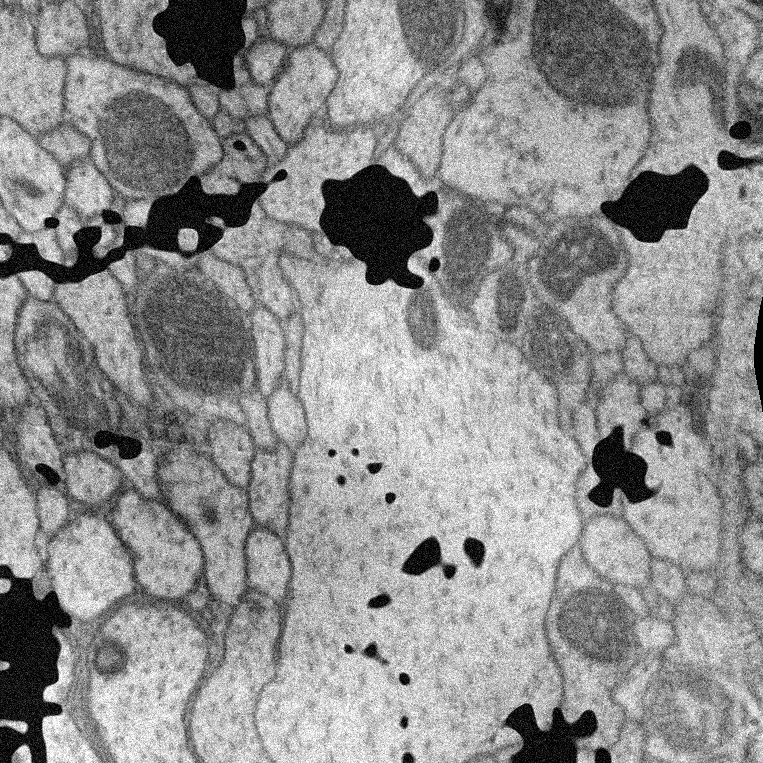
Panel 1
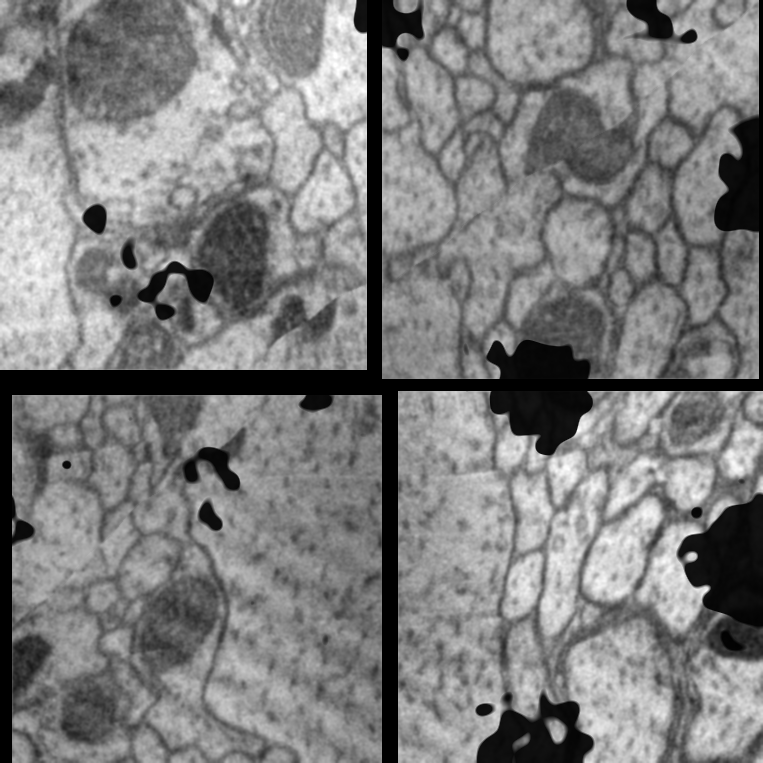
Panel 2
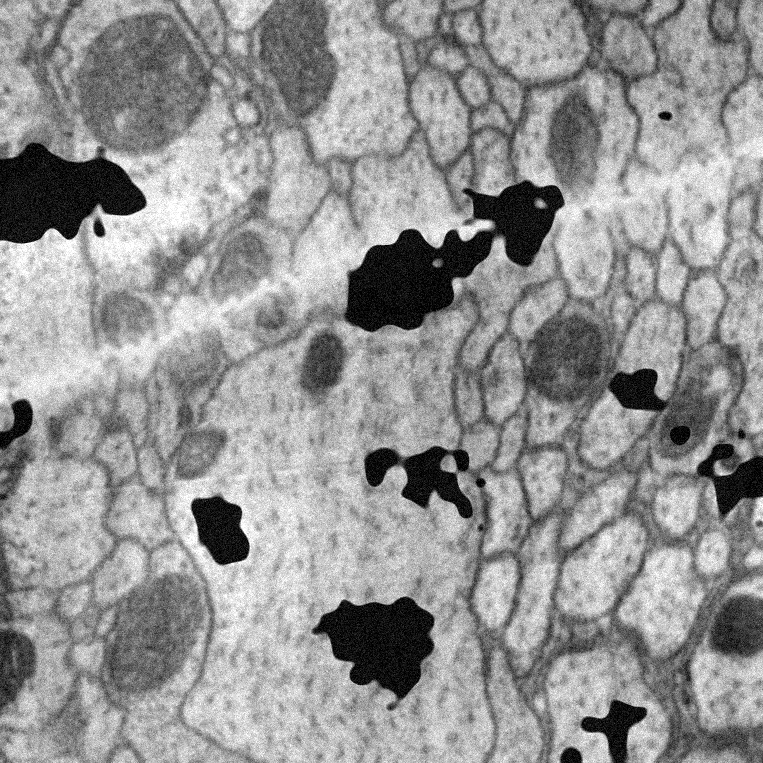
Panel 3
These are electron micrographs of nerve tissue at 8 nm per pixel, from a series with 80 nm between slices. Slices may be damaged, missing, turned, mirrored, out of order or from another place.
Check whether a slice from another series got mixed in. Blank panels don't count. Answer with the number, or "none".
none

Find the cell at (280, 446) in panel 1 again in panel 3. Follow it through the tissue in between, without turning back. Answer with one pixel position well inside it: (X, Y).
(509, 521)

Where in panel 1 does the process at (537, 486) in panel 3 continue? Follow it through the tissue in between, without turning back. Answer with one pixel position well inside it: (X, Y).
(229, 448)

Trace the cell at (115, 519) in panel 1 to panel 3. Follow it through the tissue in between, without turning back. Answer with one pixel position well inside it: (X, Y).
(594, 578)

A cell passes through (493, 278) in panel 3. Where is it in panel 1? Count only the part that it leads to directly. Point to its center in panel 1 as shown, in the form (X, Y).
(246, 238)

